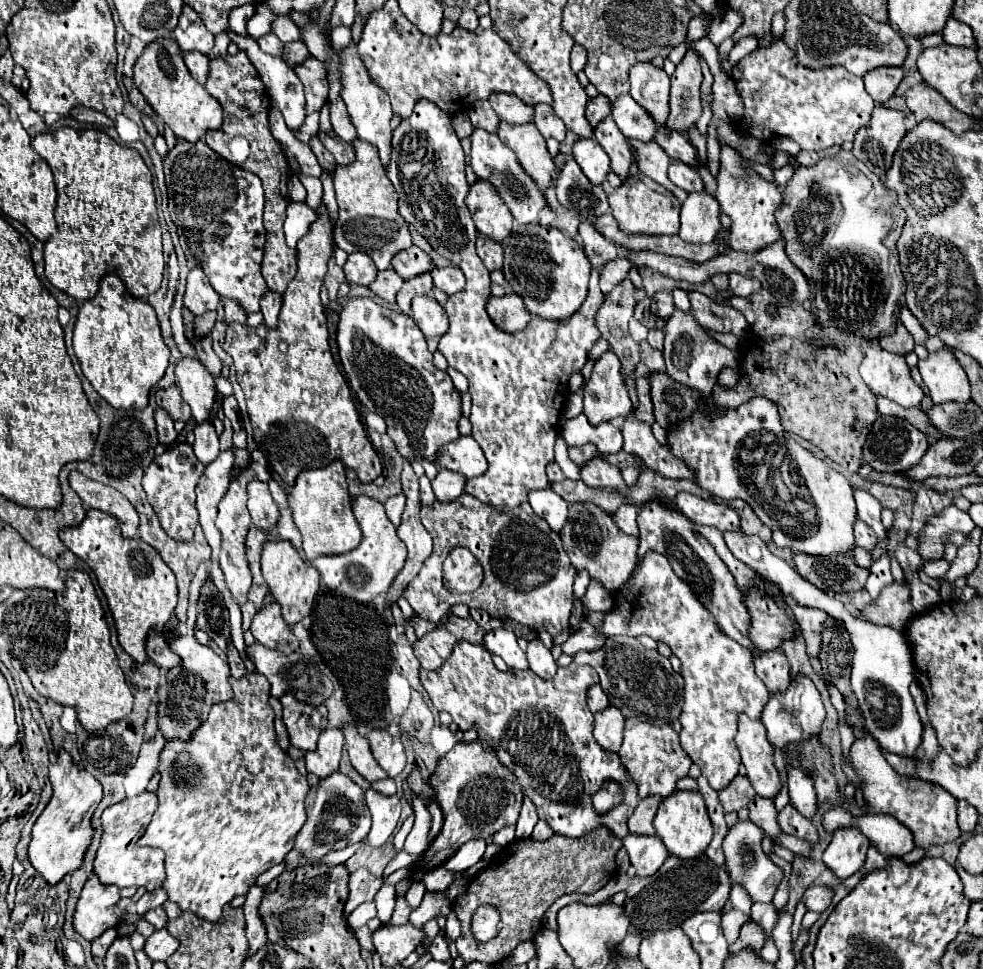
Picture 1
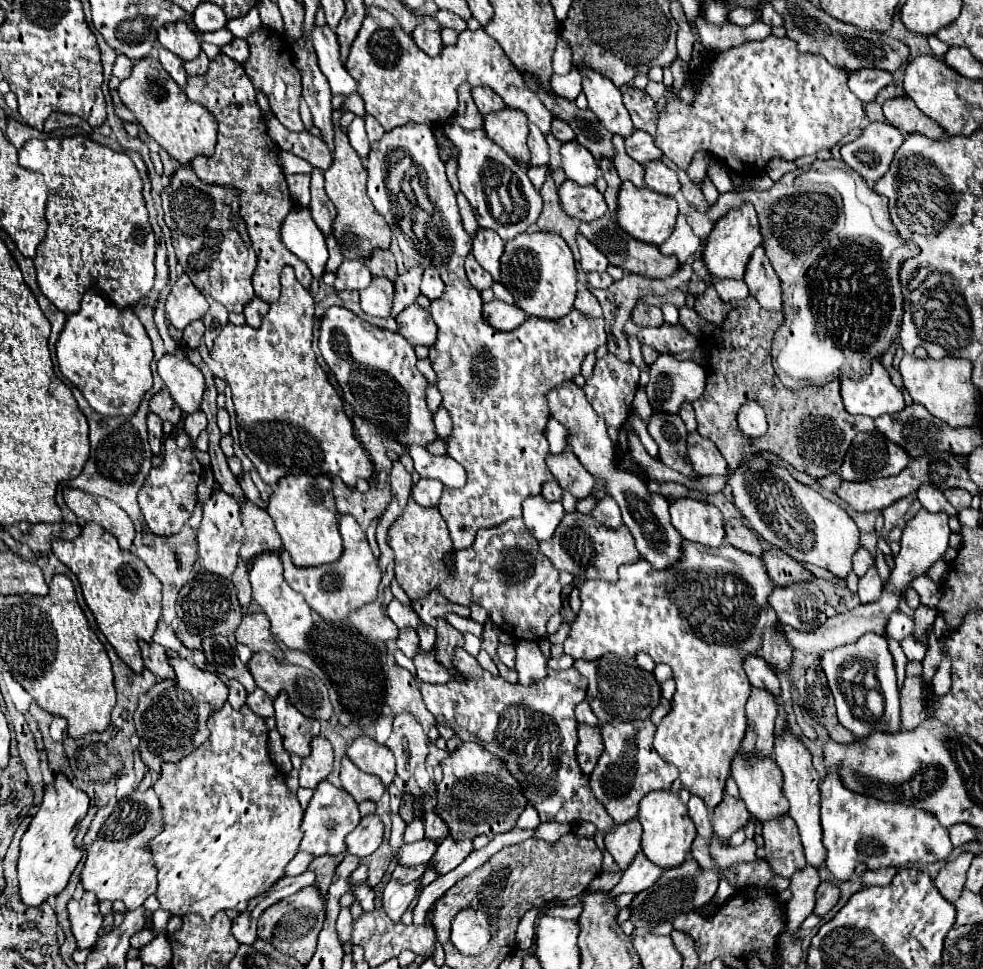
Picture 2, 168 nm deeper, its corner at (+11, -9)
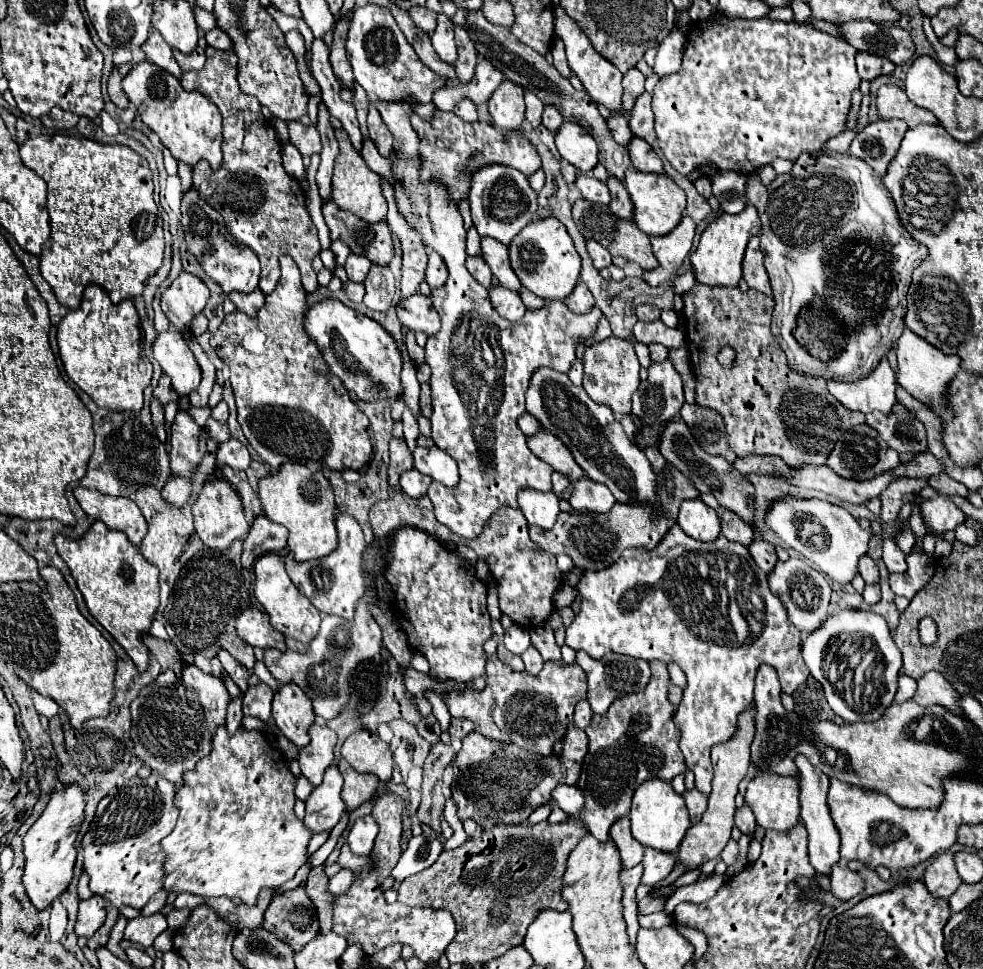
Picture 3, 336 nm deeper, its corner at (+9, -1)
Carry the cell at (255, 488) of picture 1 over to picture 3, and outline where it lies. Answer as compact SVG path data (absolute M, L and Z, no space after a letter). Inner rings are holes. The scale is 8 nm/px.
M259 515L255 517L245 541L243 541L243 565L249 569L255 559L259 559L265 553L279 551L287 545L287 529L283 525L277 525L269 521L267 517Z

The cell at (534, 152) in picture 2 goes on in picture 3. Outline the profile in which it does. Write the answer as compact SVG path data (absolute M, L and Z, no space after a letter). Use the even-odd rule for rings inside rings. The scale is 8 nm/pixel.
M437 111L433 121L423 121L419 115L413 115L413 127L417 129L421 137L421 177L435 177L439 181L445 181L449 185L449 193L455 203L461 199L467 199L469 193L469 177L473 169L485 165L485 163L503 163L519 169L527 177L533 175L541 167L541 155L535 149L535 145L521 135L509 135L501 133L493 125L485 123L465 123L455 113Z

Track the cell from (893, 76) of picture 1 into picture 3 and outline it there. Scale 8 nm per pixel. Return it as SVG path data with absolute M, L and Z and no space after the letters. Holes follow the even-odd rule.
M857 53L855 61L857 61L859 77L863 81L873 81L881 75L891 75L893 69L895 69L895 65L889 59L877 57L877 55L871 55L871 53Z

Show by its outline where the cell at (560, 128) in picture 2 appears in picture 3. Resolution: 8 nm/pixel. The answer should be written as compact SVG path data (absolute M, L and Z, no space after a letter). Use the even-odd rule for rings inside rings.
M545 107L545 111L543 111L543 125L547 129L551 129L551 131L557 131L561 127L561 123L563 123L563 117L557 113L557 109Z

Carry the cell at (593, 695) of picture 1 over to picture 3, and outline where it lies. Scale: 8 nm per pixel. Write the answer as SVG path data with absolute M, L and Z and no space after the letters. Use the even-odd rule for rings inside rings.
M579 701L579 703L575 705L575 719L573 719L575 725L581 727L581 729L585 729L585 727L589 725L591 717L593 717L593 711L591 711L591 707L589 707L589 701Z

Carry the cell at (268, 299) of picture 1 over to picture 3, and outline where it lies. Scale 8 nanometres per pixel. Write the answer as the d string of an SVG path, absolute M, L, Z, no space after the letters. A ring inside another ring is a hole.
M255 289L253 293L231 293L229 299L237 305L239 311L243 311L249 317L255 317L261 305L265 303L265 295L259 289Z

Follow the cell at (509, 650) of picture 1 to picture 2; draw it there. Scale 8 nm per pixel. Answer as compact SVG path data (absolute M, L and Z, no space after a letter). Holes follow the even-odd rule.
M511 643L511 645L499 645L499 649L497 649L497 653L499 653L499 657L501 657L501 661L507 665L507 667L515 667L515 645Z

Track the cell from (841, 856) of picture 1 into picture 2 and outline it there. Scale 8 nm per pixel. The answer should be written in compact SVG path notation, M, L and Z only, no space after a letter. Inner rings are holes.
M827 773L821 783L821 825L823 845L827 847L827 869L839 881L851 879L855 867L865 863L867 869L903 867L907 863L935 863L951 855L949 833L933 815L907 805L883 803L843 787L837 773Z

